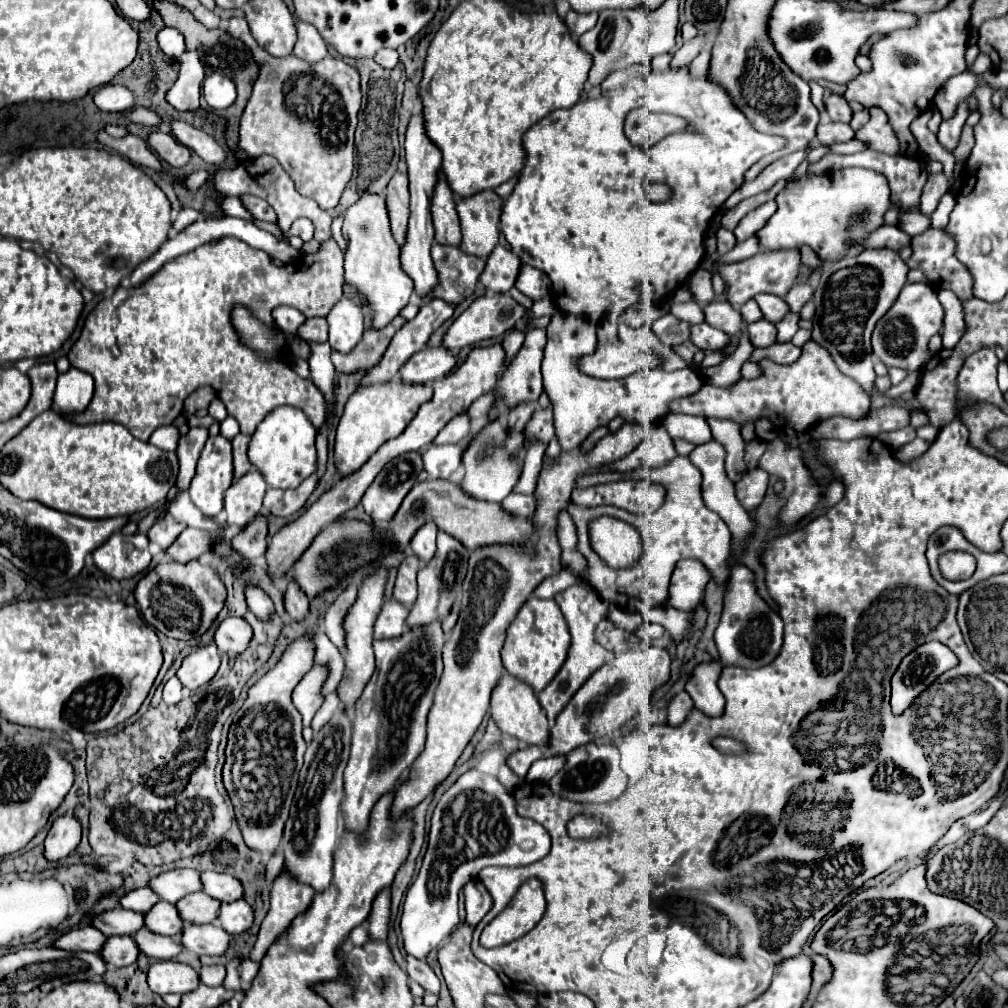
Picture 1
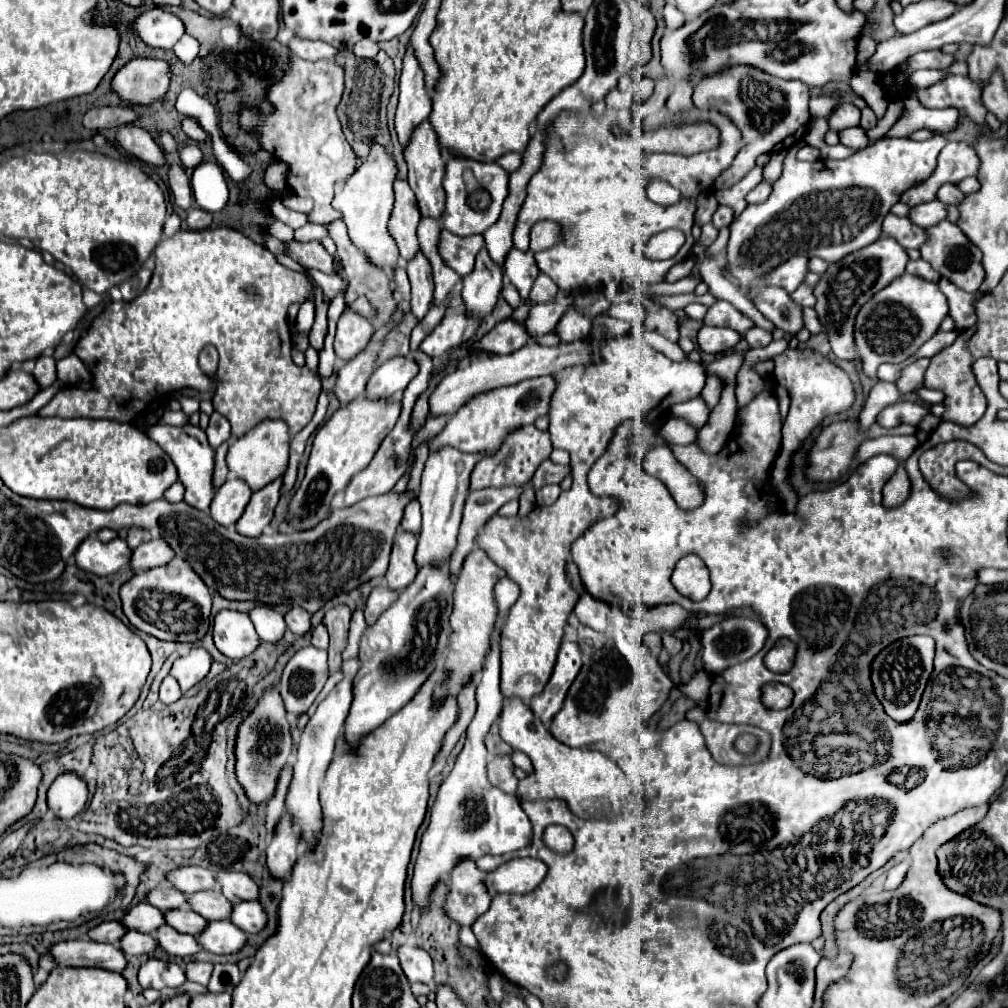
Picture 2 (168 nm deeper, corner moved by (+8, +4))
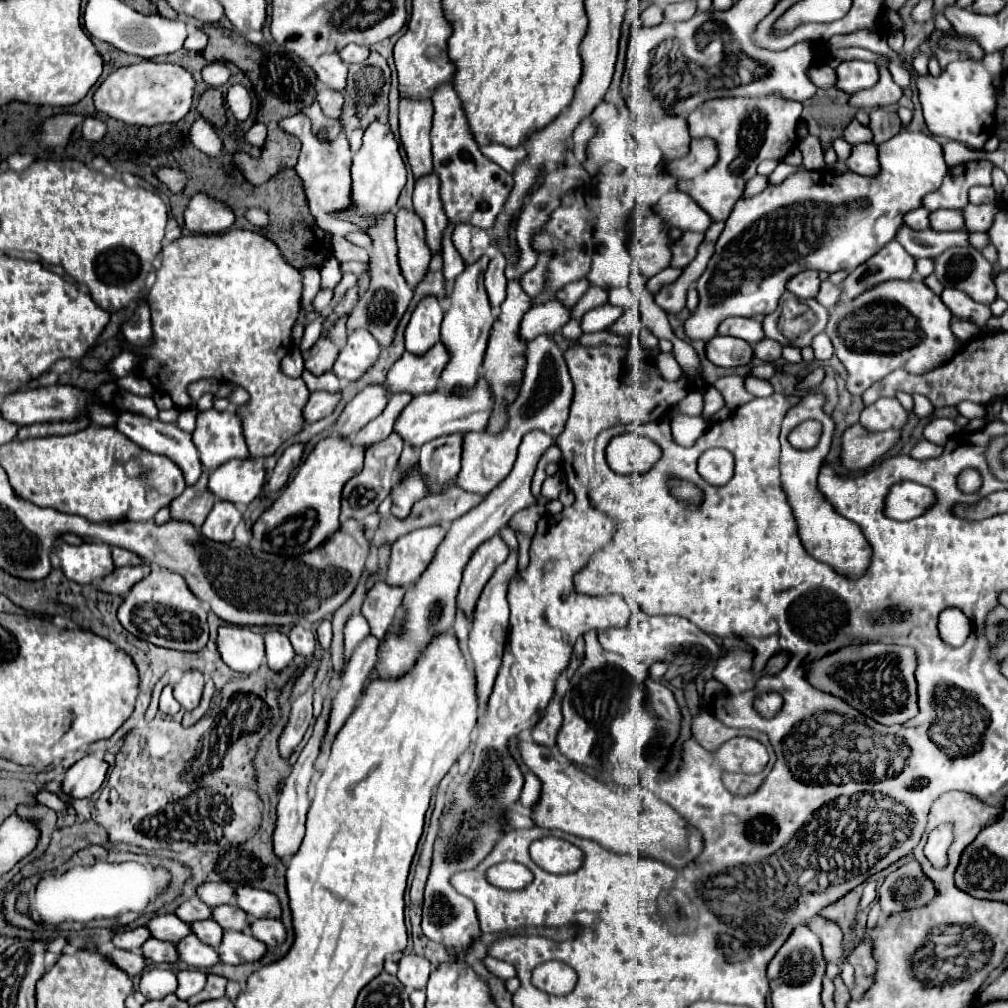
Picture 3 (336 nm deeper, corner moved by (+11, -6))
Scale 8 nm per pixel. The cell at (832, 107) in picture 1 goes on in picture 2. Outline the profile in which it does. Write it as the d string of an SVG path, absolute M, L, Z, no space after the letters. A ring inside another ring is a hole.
M842 104L832 110L832 114L828 116L828 122L830 122L830 130L834 132L860 126L860 110L854 104Z

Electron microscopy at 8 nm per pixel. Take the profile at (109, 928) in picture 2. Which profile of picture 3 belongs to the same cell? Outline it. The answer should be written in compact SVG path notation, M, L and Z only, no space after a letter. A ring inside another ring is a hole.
M133 928L133 930L125 930L125 932L117 932L113 936L113 946L123 948L123 950L139 950L141 944L149 938L149 930L147 928Z

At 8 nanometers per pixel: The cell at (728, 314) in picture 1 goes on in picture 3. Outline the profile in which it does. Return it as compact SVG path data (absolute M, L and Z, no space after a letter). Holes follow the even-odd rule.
M725 318L725 322L721 322L719 334L723 336L735 336L735 338L741 338L745 342L749 342L751 346L757 344L765 334L763 334L763 328L761 328L761 322L759 320L753 320L753 318Z

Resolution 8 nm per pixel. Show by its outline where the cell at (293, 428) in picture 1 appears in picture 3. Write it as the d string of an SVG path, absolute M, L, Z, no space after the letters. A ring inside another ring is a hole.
M235 458L213 470L209 478L209 490L219 500L229 500L233 504L249 504L255 500L265 484L265 468L255 466L255 460Z

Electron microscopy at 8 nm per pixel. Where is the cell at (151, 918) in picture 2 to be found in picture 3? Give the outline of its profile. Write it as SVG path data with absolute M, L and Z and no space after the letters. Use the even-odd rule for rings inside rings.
M157 914L147 922L147 928L153 938L165 940L165 942L179 942L181 938L191 934L189 924L181 922L173 914Z

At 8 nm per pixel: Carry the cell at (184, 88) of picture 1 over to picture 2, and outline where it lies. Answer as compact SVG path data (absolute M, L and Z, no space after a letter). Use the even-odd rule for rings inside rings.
M184 34L178 40L178 44L174 46L174 52L176 52L176 56L180 60L184 60L186 64L190 64L198 56L198 40L194 36L190 36L190 34Z

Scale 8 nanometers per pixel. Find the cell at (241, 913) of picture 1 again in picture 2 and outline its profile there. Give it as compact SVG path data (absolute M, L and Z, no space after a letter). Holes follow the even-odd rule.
M240 902L234 906L232 918L238 928L242 928L248 934L258 934L262 928L266 928L268 916L260 902Z

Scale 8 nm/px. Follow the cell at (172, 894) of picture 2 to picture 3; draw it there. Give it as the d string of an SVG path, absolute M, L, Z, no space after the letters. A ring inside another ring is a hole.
M191 898L183 904L179 904L173 912L183 922L195 922L195 920L207 920L211 916L211 908L205 906L199 898Z

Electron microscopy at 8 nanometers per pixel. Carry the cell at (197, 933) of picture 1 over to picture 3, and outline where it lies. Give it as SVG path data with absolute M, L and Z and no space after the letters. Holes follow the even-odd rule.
M225 930L225 938L219 946L219 958L225 964L245 964L255 962L265 954L267 946L255 940L249 932L233 932Z

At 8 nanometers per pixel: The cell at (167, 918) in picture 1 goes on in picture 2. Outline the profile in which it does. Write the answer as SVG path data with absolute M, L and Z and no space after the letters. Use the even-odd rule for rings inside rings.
M178 908L178 910L172 910L172 912L164 912L168 916L168 924L172 928L176 928L178 932L186 932L186 934L192 934L192 936L198 936L208 920L204 916L200 916L198 912L192 912L190 908Z

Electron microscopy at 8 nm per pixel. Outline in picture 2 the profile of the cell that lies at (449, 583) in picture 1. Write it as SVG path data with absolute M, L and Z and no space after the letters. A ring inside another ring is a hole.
M442 446L436 452L428 454L428 460L422 470L422 482L418 500L422 504L422 530L418 538L416 564L444 564L456 548L456 536L462 520L462 506L468 496L468 476L480 456L468 456L452 446Z

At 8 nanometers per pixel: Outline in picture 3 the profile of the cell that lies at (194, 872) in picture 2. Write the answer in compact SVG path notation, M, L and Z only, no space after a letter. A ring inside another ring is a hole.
M205 882L197 886L197 896L211 908L219 904L233 904L233 888L225 882Z

